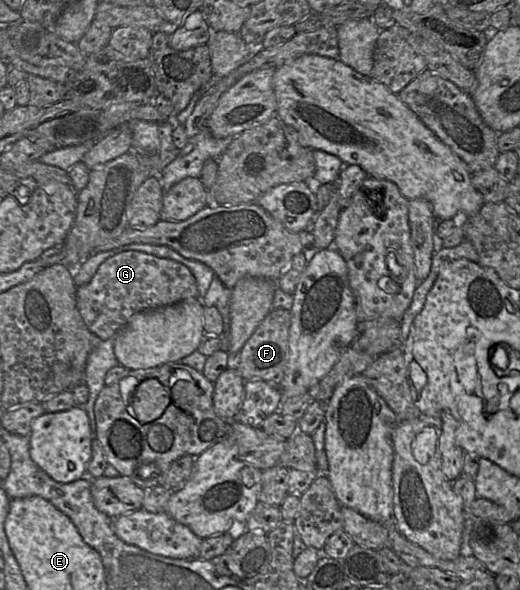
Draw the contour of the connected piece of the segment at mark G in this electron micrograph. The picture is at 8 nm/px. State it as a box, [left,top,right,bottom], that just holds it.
[77,250,198,340]

